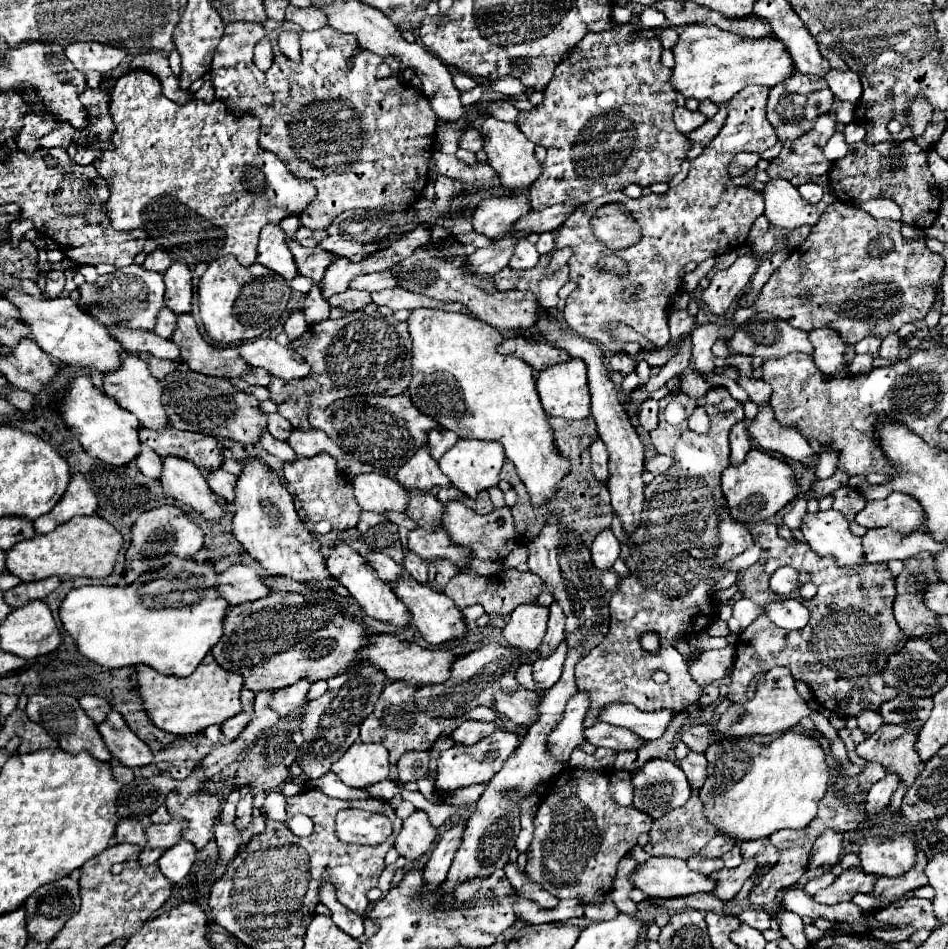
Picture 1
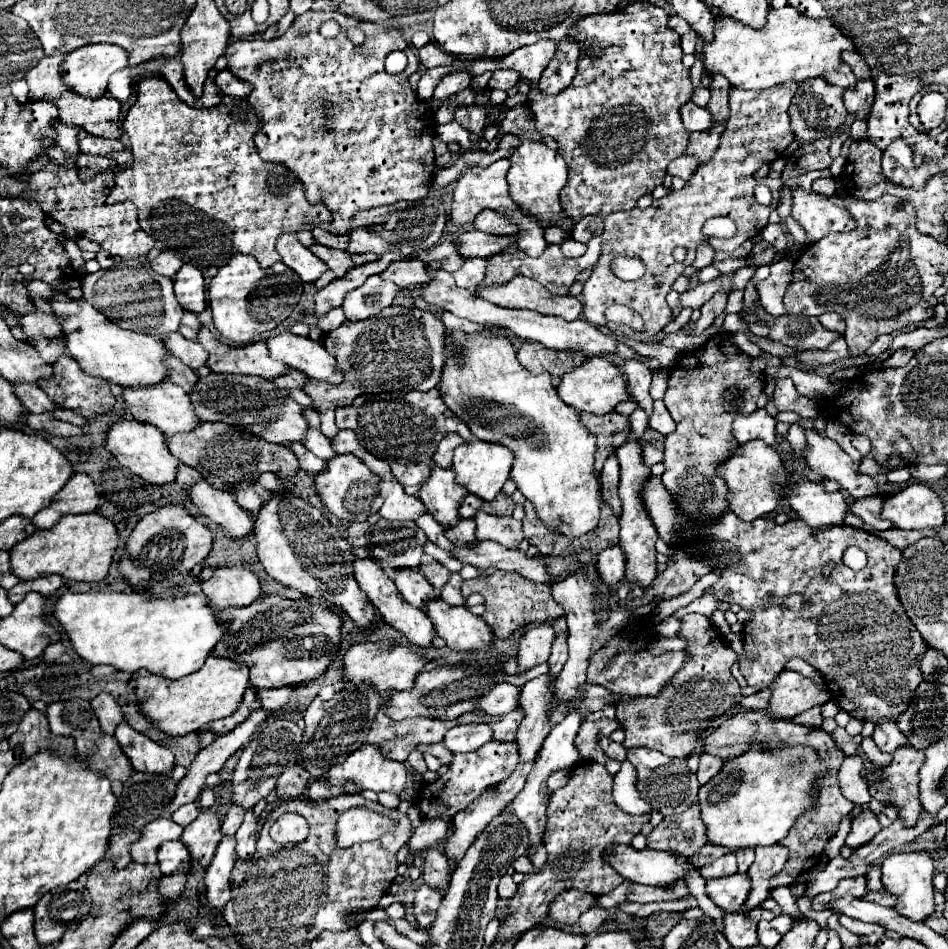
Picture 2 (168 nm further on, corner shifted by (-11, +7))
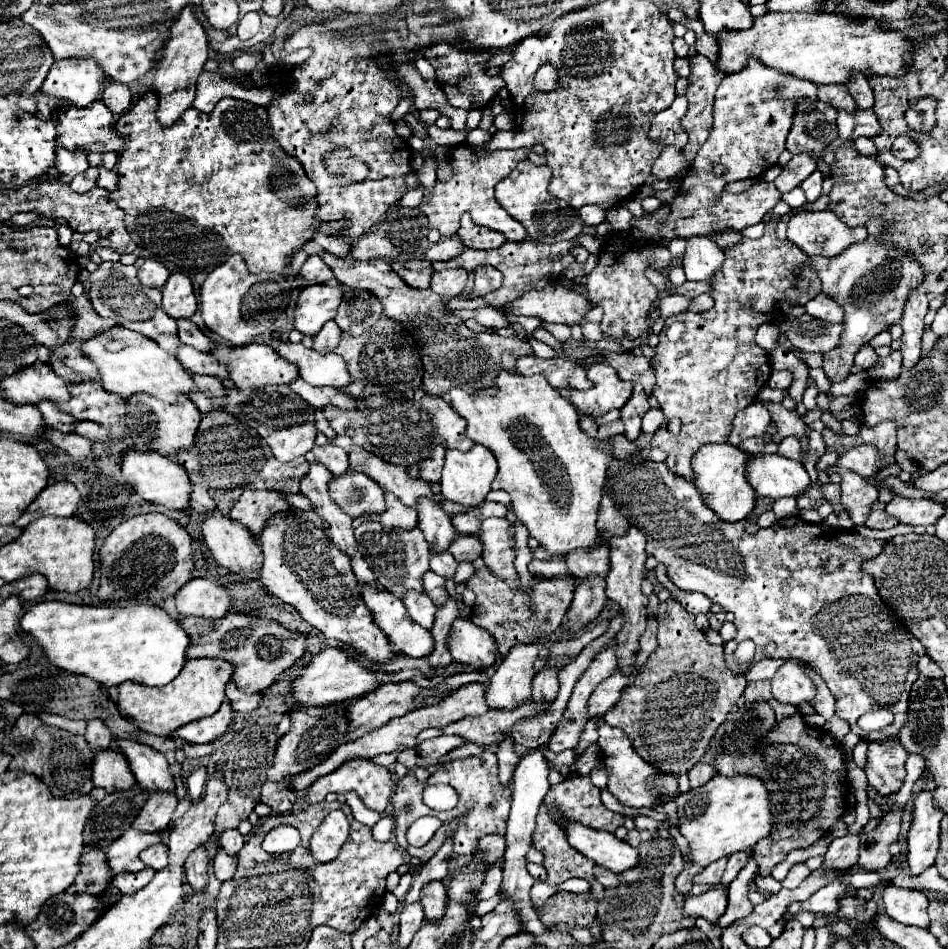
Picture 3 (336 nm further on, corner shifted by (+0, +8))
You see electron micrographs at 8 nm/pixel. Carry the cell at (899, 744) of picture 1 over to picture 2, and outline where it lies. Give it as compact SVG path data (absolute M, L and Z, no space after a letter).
M907 744L907 748L899 748L895 752L893 760L885 768L869 768L867 770L867 780L869 780L869 792L875 800L879 800L885 806L895 806L899 820L907 826L913 828L917 824L917 818L921 814L921 802L919 802L919 768L925 760L925 754L915 750L913 746Z

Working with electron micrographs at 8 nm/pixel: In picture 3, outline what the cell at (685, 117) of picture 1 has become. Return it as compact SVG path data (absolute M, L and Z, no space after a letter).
M678 97L668 109L660 111L654 119L652 119L652 127L650 127L650 137L656 141L662 141L664 145L676 145L676 147L684 147L688 143L688 133L682 129L682 117L686 113L686 97Z

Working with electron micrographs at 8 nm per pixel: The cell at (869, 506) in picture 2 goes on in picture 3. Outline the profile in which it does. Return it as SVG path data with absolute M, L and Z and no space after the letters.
M876 501L872 505L872 511L870 511L870 515L868 515L868 519L866 519L864 525L870 527L870 529L892 529L894 525L898 525L898 521L894 517L890 517L890 515L884 513L884 503Z

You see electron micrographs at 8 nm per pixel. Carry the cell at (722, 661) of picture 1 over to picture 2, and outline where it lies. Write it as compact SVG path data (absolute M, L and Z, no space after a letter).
M683 616L677 636L687 642L685 652L689 654L689 660L681 666L681 670L661 688L657 696L623 698L615 706L617 720L625 730L625 748L643 746L663 752L669 758L689 758L695 752L695 740L701 736L701 732L711 728L711 720L723 716L731 706L743 700L741 686L731 674L737 654L719 636L705 634L705 616Z

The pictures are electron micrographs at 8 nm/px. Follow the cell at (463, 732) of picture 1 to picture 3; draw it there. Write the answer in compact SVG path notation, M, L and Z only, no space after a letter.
M440 735L436 739L424 741L420 745L420 755L430 759L430 761L438 761L442 755L446 755L448 751L460 747L464 743L464 739L460 735Z

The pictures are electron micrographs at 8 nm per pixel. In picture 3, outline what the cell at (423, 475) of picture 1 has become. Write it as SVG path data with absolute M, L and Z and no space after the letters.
M418 499L416 501L418 511L418 527L424 531L426 541L432 549L444 551L456 537L456 529L452 527L452 519L438 503L432 503L432 499Z

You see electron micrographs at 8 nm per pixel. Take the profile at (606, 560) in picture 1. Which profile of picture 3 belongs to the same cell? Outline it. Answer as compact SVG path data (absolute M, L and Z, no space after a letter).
M590 575L586 579L580 579L574 591L572 605L566 615L566 627L572 631L578 631L580 627L588 625L598 617L606 603L606 579Z

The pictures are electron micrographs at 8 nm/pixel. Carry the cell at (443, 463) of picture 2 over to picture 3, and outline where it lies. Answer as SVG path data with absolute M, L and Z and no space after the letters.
M444 445L434 447L432 455L418 465L420 467L420 479L424 479L428 483L436 483L440 479L442 465L444 465L444 453L446 453L446 447Z

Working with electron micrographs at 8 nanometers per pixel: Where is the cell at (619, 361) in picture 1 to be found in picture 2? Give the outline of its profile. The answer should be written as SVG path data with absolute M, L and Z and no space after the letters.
M625 360L623 372L629 380L629 392L631 398L643 408L649 416L653 412L653 398L649 396L649 384L651 384L651 370L641 364L639 360Z

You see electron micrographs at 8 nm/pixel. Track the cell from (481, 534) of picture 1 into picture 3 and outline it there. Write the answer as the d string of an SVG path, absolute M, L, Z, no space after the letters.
M484 519L480 533L476 533L484 545L484 563L492 573L518 585L518 573L514 569L514 527L508 519Z

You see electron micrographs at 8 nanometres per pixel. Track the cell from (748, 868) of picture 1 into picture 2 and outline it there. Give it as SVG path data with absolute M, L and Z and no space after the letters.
M735 874L725 878L707 880L705 894L723 910L723 912L737 912L749 894L749 878L747 874Z

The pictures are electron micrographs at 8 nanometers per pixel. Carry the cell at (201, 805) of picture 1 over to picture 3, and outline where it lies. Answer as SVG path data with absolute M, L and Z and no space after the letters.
M200 845L196 851L192 851L192 855L188 855L186 859L186 879L188 883L194 887L194 891L200 891L202 887L206 887L208 881L208 849L204 845Z

